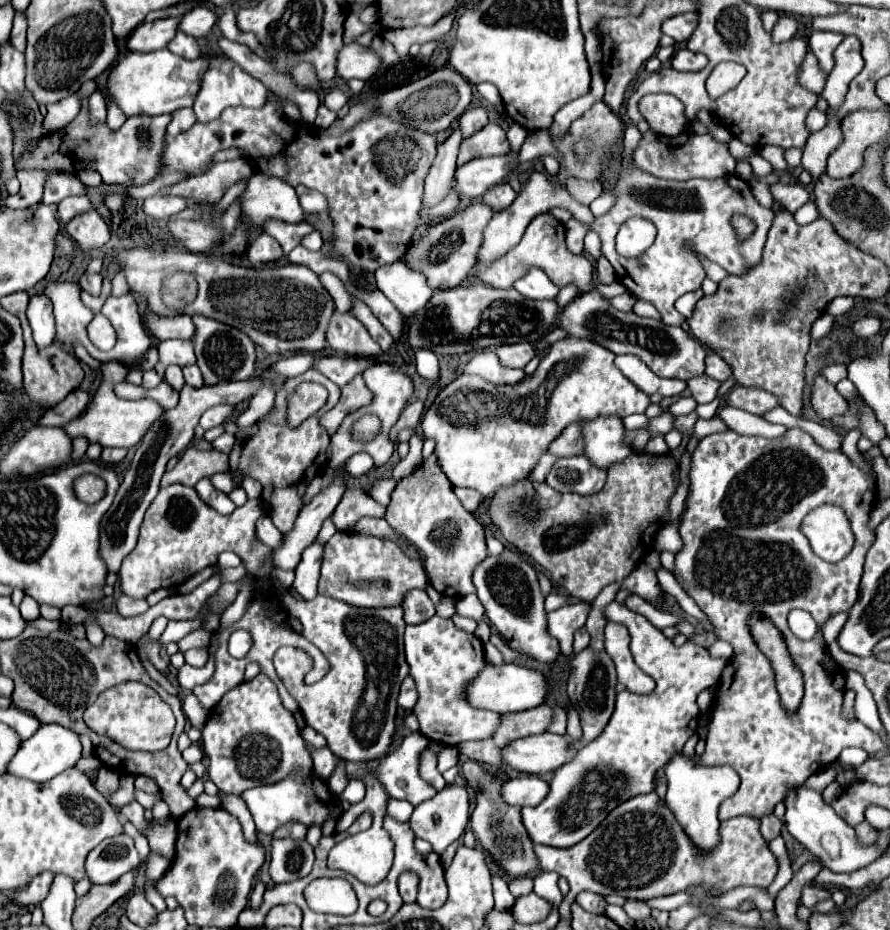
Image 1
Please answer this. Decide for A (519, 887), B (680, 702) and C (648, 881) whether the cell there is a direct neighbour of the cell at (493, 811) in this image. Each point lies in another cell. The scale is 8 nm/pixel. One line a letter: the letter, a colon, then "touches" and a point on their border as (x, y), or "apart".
A: touches (518, 876)
B: touches (525, 827)
C: touches (536, 856)

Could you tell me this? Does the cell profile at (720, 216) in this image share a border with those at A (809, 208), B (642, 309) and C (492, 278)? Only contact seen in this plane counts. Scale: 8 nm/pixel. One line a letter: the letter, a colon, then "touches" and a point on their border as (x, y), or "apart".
A: apart
B: touches (652, 304)
C: touches (566, 245)

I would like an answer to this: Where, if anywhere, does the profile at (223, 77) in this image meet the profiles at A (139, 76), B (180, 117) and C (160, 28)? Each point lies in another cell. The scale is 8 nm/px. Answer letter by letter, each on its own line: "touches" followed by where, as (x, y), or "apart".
A: touches (200, 82)
B: touches (194, 114)
C: apart

